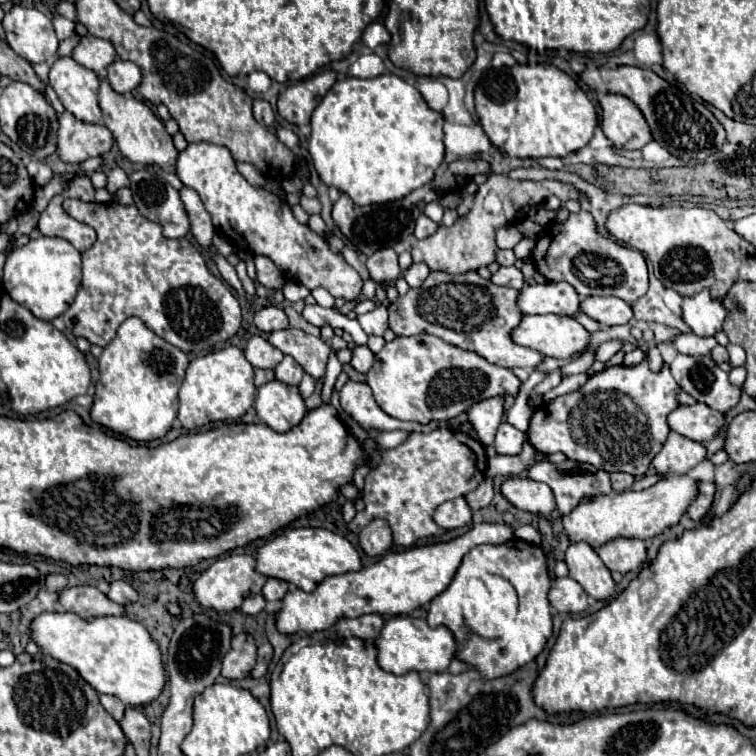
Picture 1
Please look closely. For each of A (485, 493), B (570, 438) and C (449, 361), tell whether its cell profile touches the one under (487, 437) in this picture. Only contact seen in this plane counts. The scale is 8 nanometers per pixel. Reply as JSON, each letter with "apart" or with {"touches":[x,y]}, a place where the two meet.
{"A":"apart","B":"apart","C":{"touches":[484,399]}}

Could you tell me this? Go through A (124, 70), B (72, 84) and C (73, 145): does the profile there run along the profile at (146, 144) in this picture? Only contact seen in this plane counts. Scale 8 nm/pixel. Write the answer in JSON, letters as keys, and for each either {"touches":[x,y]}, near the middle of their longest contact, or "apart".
{"A":{"touches":[114,89]},"B":{"touches":[98,100]},"C":{"touches":[110,131]}}

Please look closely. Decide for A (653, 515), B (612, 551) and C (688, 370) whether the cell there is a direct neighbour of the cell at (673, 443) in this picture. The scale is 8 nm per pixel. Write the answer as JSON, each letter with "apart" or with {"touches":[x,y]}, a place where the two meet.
{"A":{"touches":[675,473]},"B":"apart","C":"apart"}

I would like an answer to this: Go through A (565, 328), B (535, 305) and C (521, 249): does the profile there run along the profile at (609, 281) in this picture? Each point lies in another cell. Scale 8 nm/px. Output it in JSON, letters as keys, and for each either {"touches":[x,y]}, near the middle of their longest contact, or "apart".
{"A":"apart","B":{"touches":[564,281]},"C":{"touches":[532,249]}}

